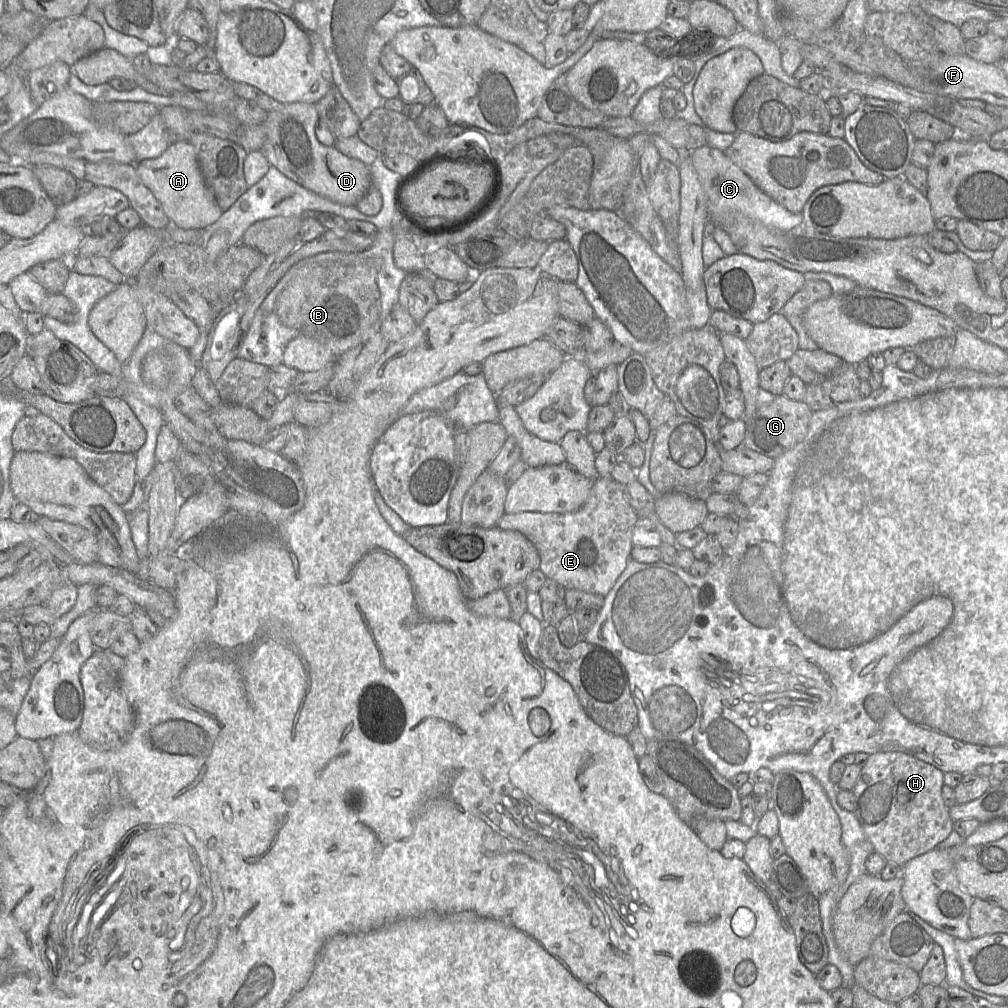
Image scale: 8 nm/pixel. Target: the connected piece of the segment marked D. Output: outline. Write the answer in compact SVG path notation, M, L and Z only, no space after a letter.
M294 102L285 104L281 110L267 113L267 119L262 124L266 131L266 138L260 151L270 165L304 188L342 205L355 206L368 192L371 187L369 168L361 161L344 155L335 146L325 146L318 141L315 128L320 119L316 104Z

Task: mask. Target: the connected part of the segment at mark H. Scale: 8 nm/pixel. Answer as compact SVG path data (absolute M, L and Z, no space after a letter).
M880 752L869 756L852 789L856 799L853 813L872 843L874 852L879 853L887 863L902 867L911 859L935 849L951 834L954 822L942 799L943 779L942 771L903 752Z

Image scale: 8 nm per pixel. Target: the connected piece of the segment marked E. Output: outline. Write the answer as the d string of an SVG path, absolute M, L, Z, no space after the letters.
M612 477L596 479L588 499L576 511L504 513L497 525L504 530L519 531L534 544L540 557L539 569L547 578L555 580L565 589L592 592L603 597L609 593L624 571L633 545L659 547L662 544L655 524L649 518L638 518L623 493L622 485Z

